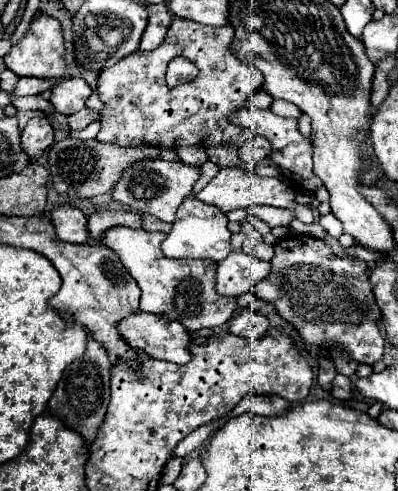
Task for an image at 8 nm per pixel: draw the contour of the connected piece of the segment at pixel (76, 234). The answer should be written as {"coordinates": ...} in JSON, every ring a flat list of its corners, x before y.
{"coordinates":[[60,204,52,210,52,224,56,228,56,234,64,242,72,242,72,244,88,242,86,216,82,214,82,210,78,210,70,204]]}

